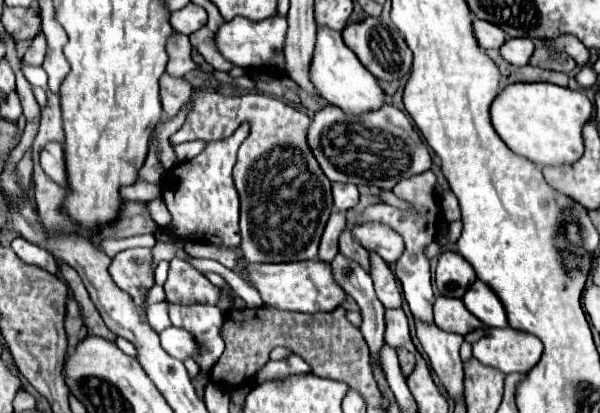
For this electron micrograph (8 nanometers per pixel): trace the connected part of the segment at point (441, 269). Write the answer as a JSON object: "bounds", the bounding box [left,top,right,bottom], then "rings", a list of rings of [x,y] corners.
{"bounds":[436,251,476,299],"rings":[[[444,251],[440,255],[436,267],[436,285],[442,295],[462,299],[462,295],[468,291],[470,283],[474,281],[476,281],[476,273],[460,253]]]}

